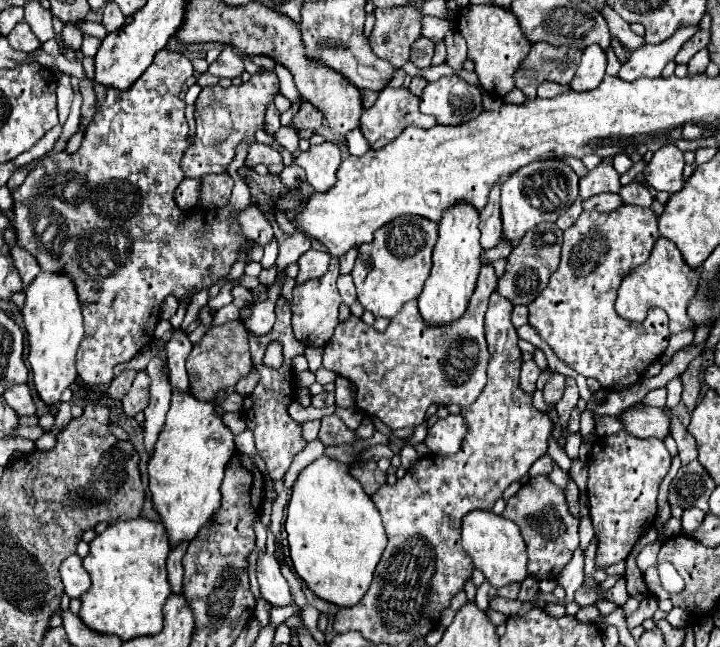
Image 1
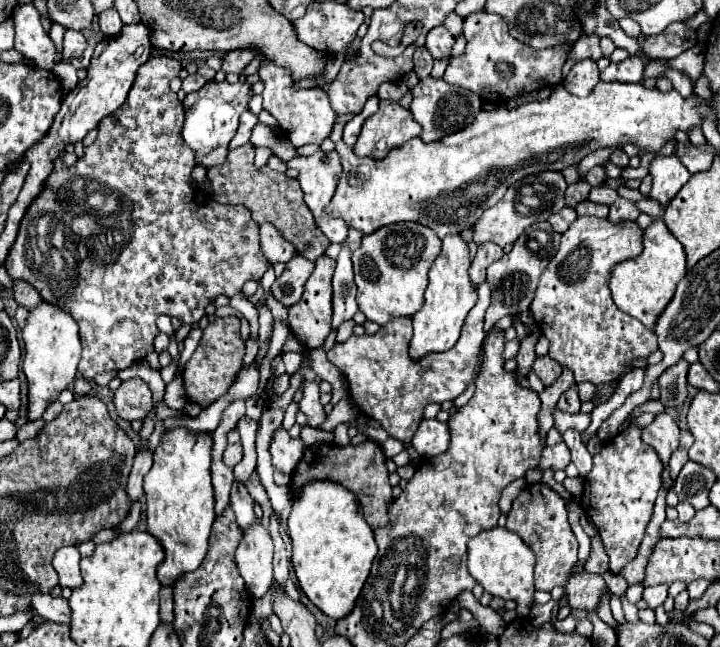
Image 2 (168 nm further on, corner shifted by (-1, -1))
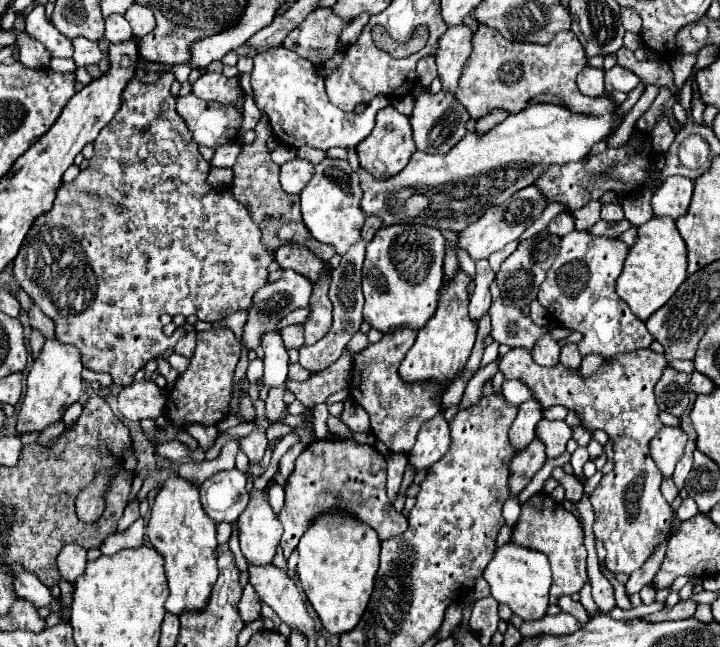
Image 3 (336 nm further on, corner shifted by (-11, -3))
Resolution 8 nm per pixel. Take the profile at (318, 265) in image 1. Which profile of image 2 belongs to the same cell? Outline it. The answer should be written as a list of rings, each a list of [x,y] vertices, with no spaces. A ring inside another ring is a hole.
[[[300,254],[294,256],[294,260],[290,260],[282,272],[282,276],[278,276],[272,284],[272,296],[284,304],[286,308],[290,308],[292,304],[296,304],[302,296],[302,288],[308,280],[308,276],[314,270],[314,262],[302,258]]]

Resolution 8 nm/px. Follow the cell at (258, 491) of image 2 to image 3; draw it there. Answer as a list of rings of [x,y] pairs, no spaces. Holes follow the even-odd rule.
[[[256,400],[256,402],[254,402],[254,408],[256,428],[254,428],[248,436],[240,438],[238,444],[240,444],[242,452],[248,456],[248,460],[254,462],[254,464],[258,464],[258,462],[262,462],[262,458],[264,458],[264,450],[266,450],[266,444],[268,444],[268,440],[266,440],[266,430],[268,430],[268,426],[270,426],[270,422],[266,420],[265,403],[262,402],[262,400]]]

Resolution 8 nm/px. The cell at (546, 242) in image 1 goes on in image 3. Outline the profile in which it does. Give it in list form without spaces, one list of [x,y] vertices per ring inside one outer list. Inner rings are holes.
[[[542,230],[538,234],[534,234],[528,240],[522,240],[518,244],[518,248],[502,262],[498,276],[496,276],[496,284],[502,292],[502,300],[506,306],[516,306],[516,308],[524,308],[530,306],[532,300],[536,300],[538,288],[546,278],[546,272],[552,268],[558,252],[560,252],[560,240],[556,234],[550,234],[548,230]]]

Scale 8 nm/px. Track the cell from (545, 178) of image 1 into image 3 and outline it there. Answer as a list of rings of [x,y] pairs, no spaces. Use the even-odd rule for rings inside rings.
[[[536,186],[522,188],[522,190],[518,190],[508,202],[504,202],[504,204],[500,204],[500,206],[488,208],[486,214],[484,214],[480,220],[476,220],[472,226],[468,226],[468,230],[460,232],[460,242],[458,242],[458,246],[464,248],[464,250],[468,250],[468,254],[470,254],[474,260],[488,258],[492,252],[498,252],[498,250],[502,250],[506,244],[518,240],[520,234],[542,216],[542,212],[546,210],[546,206],[548,206],[548,198],[546,198]]]

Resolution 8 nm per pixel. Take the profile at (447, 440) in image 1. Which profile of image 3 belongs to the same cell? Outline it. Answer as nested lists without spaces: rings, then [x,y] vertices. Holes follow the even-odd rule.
[[[442,414],[424,422],[422,430],[418,432],[414,450],[408,452],[408,462],[416,466],[416,470],[428,468],[438,462],[450,448],[450,428]]]

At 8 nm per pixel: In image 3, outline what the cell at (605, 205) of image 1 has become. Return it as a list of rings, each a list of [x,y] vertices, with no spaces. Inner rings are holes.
[[[592,200],[586,206],[582,206],[580,210],[574,210],[572,216],[576,220],[576,228],[588,230],[590,226],[594,226],[600,220],[600,208],[602,208],[602,204],[598,200]]]

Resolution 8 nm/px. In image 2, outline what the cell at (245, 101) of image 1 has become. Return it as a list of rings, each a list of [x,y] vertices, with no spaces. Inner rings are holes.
[[[208,82],[202,90],[186,94],[182,100],[184,106],[184,126],[182,126],[182,140],[190,146],[196,154],[196,162],[210,168],[220,166],[226,162],[228,156],[228,142],[236,134],[238,118],[244,110],[248,110],[248,100],[252,98],[248,82]]]

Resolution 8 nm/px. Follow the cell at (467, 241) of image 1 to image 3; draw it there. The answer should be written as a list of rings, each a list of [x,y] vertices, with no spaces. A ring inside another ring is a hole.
[[[462,270],[456,274],[456,278],[444,280],[434,316],[426,322],[426,326],[422,330],[418,330],[418,338],[400,366],[400,376],[404,380],[412,382],[412,380],[430,378],[430,380],[446,382],[446,380],[452,380],[458,374],[458,370],[464,368],[464,364],[472,352],[472,346],[476,342],[476,332],[478,332],[478,328],[476,328],[478,324],[468,314],[470,282],[472,282],[472,278]]]

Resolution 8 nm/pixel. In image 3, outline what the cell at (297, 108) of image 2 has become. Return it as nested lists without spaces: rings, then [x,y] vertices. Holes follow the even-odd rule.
[[[270,48],[254,56],[254,70],[250,80],[256,96],[256,106],[266,112],[276,138],[288,146],[310,146],[326,150],[332,146],[356,148],[374,128],[376,114],[390,104],[386,96],[376,96],[362,114],[348,114],[338,110],[326,96],[324,80],[318,76],[316,66],[296,52],[286,48]],[[328,116],[328,122],[326,122]]]

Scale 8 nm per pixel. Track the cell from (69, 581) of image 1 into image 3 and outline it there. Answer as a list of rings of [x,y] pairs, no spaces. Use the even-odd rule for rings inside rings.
[[[68,544],[58,554],[58,570],[68,582],[76,582],[76,578],[86,572],[86,562],[86,550],[78,544]]]

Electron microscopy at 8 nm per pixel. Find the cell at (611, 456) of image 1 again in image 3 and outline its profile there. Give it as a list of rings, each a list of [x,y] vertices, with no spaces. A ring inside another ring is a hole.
[[[512,348],[500,358],[500,370],[504,372],[506,380],[522,380],[544,408],[562,404],[568,410],[576,410],[582,416],[582,422],[586,422],[588,430],[600,428],[614,440],[614,468],[610,474],[602,476],[600,484],[590,494],[596,514],[594,534],[604,542],[608,552],[606,568],[612,574],[632,574],[636,568],[640,568],[652,554],[652,548],[656,548],[670,530],[674,512],[660,492],[662,474],[648,450],[650,440],[662,428],[658,420],[654,386],[664,368],[664,354],[656,354],[650,348],[636,350],[632,354],[618,354],[616,362],[608,366],[608,374],[600,374],[596,370],[590,378],[582,378],[580,372],[564,370],[560,364],[546,370],[532,360],[528,350],[520,348]]]

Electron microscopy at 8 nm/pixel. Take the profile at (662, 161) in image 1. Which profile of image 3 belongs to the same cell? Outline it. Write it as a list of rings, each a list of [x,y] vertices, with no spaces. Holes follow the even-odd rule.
[[[670,176],[654,190],[652,196],[652,210],[656,216],[670,216],[670,218],[680,218],[692,198],[692,186],[694,182],[686,176]]]

